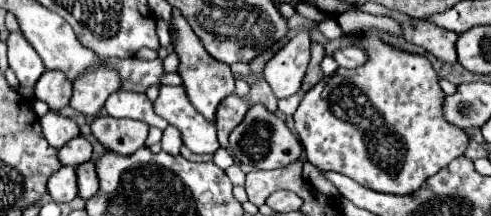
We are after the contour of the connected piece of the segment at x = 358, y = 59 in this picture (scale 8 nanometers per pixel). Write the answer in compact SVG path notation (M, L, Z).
M343 48L343 50L337 50L333 54L333 58L337 60L337 64L341 68L359 68L367 62L367 52L363 48Z

